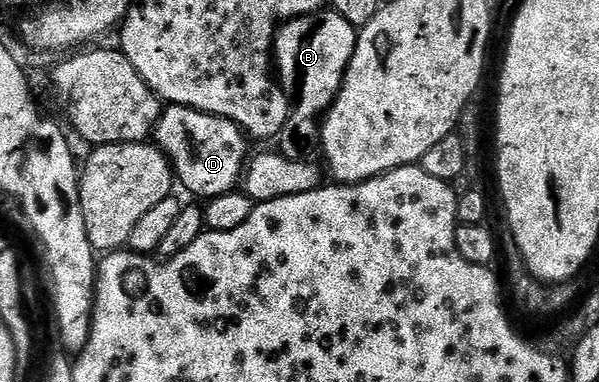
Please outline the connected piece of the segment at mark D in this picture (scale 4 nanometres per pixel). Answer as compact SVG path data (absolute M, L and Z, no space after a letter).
M167 105L162 111L160 120L158 121L157 128L154 129L152 135L153 141L156 143L159 150L166 153L166 159L170 162L170 167L174 170L175 179L183 186L190 194L195 194L196 197L202 198L198 200L209 200L216 196L224 196L225 194L235 193L239 189L242 175L246 169L246 163L248 161L248 153L246 154L246 142L248 143L247 135L241 128L238 127L235 122L228 120L227 118L221 118L220 116L212 116L208 112L200 112L199 110L193 110L187 106L172 106Z

